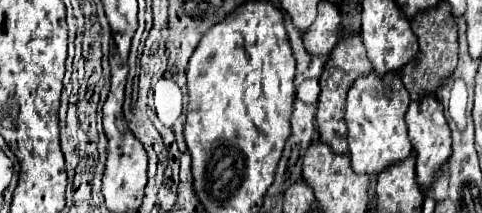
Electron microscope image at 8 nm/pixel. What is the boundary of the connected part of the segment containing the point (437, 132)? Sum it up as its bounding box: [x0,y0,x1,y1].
[406,96,452,188]

